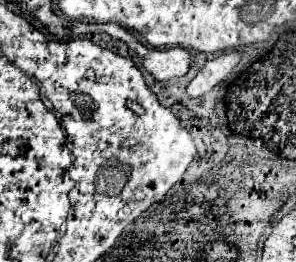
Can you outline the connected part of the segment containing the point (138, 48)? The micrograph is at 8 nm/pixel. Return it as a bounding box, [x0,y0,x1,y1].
[128,35,190,81]

